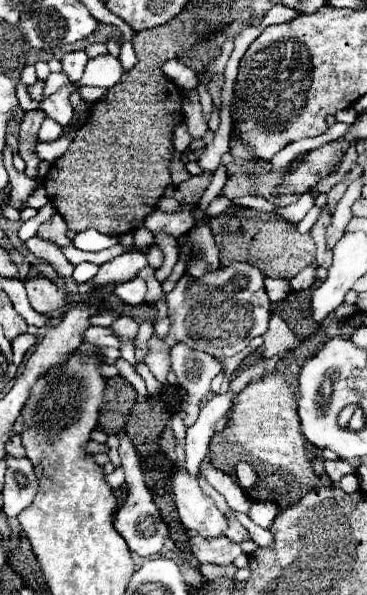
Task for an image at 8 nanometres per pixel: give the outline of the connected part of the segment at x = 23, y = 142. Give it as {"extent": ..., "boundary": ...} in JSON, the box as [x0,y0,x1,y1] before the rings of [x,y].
{"extent":[18,110,47,177],"boundary":[[[42,110],[26,112],[20,125],[18,153],[26,163],[25,174],[33,177],[33,158],[31,158],[31,139],[37,137],[39,128],[47,117]]]}

